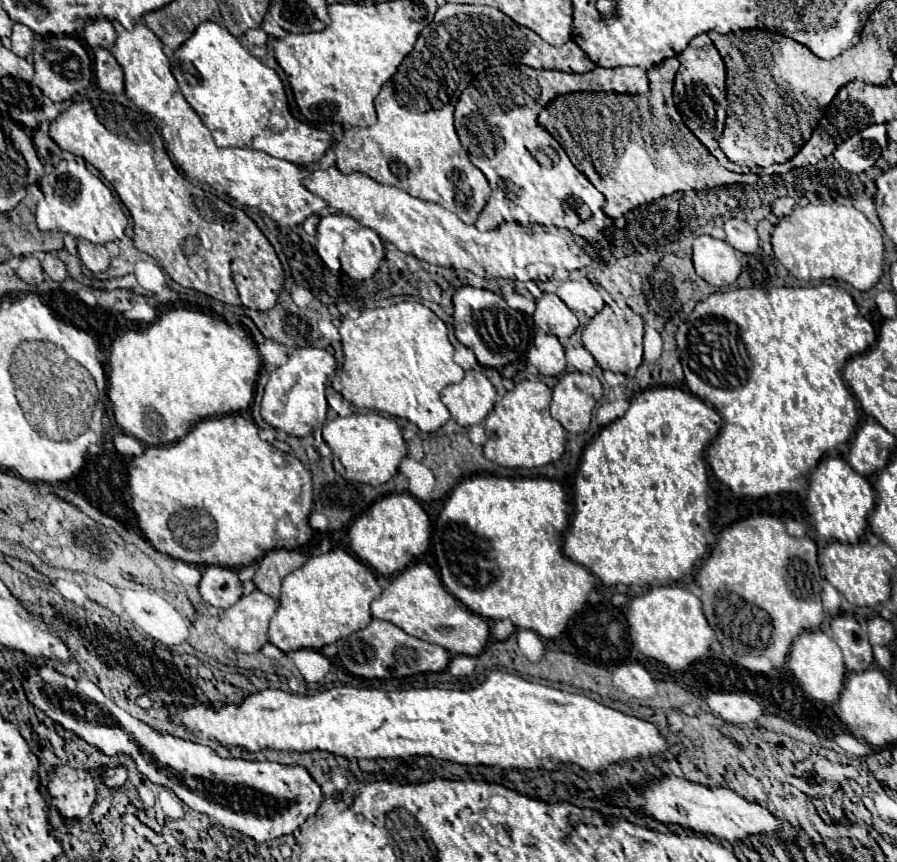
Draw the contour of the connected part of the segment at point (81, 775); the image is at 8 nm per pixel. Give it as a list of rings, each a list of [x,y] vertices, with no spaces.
[[[59,765],[59,767],[55,767],[55,771],[49,775],[45,787],[47,787],[49,805],[51,805],[63,819],[79,821],[79,819],[83,819],[83,817],[91,811],[91,807],[93,807],[93,803],[95,803],[95,795],[97,795],[97,785],[99,785],[99,783],[105,783],[109,789],[119,789],[119,787],[123,787],[125,781],[127,781],[127,771],[121,769],[121,767],[103,769],[103,771],[99,771],[99,773],[93,773],[93,771],[77,771],[77,769]]]

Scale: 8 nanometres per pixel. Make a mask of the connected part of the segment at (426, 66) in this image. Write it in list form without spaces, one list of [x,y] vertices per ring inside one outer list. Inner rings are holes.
[[[447,3],[437,9],[435,19],[419,33],[413,51],[403,59],[397,73],[383,85],[381,93],[375,98],[378,120],[375,125],[367,129],[347,129],[343,139],[335,143],[333,151],[337,155],[337,169],[341,173],[361,171],[383,185],[403,189],[417,199],[441,205],[453,211],[465,223],[475,223],[491,195],[491,187],[485,175],[469,161],[469,153],[465,153],[465,149],[459,143],[459,137],[453,127],[453,109],[461,91],[473,79],[471,69],[499,63],[521,63],[535,69],[557,69],[567,73],[587,73],[595,69],[595,63],[581,51],[581,47],[575,41],[567,41],[561,47],[553,47],[547,41],[543,41],[535,31],[517,25],[511,17],[507,17],[495,7]]]

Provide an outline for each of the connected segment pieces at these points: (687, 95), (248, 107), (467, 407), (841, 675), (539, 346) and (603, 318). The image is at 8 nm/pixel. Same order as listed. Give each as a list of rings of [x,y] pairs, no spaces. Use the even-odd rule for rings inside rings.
[[[701,33],[697,37],[691,39],[691,43],[687,45],[687,49],[683,53],[679,53],[679,71],[675,75],[675,105],[677,111],[683,117],[683,123],[693,131],[693,135],[709,149],[709,153],[729,171],[741,173],[743,169],[735,163],[731,163],[725,153],[719,149],[717,139],[723,133],[723,123],[725,123],[725,109],[727,109],[727,101],[725,101],[725,65],[723,59],[719,55],[719,51],[715,49],[715,45],[711,43],[711,39]]]
[[[203,21],[195,33],[171,53],[171,71],[187,103],[197,111],[219,147],[249,147],[297,165],[319,161],[333,143],[325,131],[299,123],[287,109],[279,75],[241,47],[225,27]]]
[[[467,371],[463,381],[441,391],[441,401],[461,427],[471,427],[483,423],[487,413],[491,413],[495,395],[493,383],[483,373]]]
[[[807,631],[795,637],[789,657],[787,657],[787,667],[799,681],[799,687],[811,695],[817,701],[825,703],[835,703],[839,699],[839,693],[843,689],[843,679],[847,676],[847,667],[845,667],[845,657],[841,647],[835,645],[831,637],[827,637],[823,631]]]
[[[537,333],[533,337],[533,345],[527,351],[527,361],[541,373],[541,375],[561,375],[565,371],[567,359],[563,345],[555,335]]]
[[[605,305],[585,327],[583,327],[583,347],[595,357],[601,369],[631,375],[643,361],[643,319],[629,307]]]

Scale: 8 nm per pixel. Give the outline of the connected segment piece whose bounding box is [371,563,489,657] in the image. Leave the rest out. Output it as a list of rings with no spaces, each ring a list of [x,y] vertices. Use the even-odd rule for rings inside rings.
[[[415,563],[415,565],[407,567],[405,571],[401,571],[401,573],[391,581],[391,585],[383,589],[381,597],[377,597],[377,599],[371,603],[371,613],[373,613],[373,617],[377,617],[377,619],[383,619],[383,621],[389,621],[389,623],[397,625],[397,627],[403,629],[407,635],[417,637],[417,639],[427,641],[427,643],[435,643],[435,645],[447,649],[447,651],[453,653],[453,655],[463,653],[463,655],[475,657],[475,655],[479,655],[479,653],[483,651],[483,647],[485,647],[487,641],[489,641],[489,625],[487,625],[487,621],[485,621],[483,617],[479,617],[477,613],[471,613],[467,607],[461,609],[459,601],[457,601],[451,593],[447,593],[447,589],[445,589],[445,585],[441,583],[439,575],[437,575],[427,563]]]

